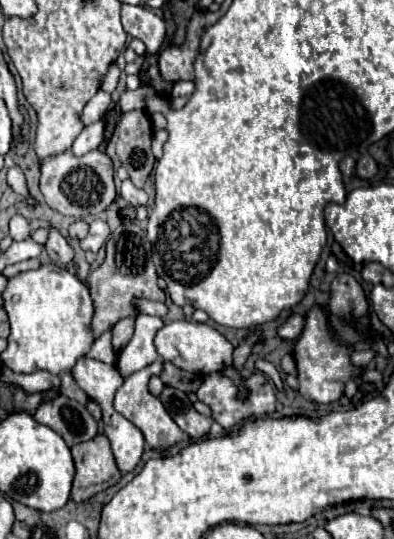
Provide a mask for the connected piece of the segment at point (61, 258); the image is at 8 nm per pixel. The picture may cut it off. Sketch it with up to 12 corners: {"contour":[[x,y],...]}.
{"contour":[[51,228],[45,248],[55,264],[69,266],[75,252]]}

